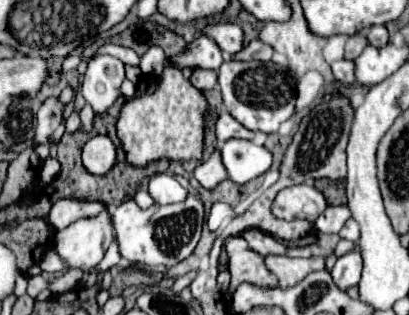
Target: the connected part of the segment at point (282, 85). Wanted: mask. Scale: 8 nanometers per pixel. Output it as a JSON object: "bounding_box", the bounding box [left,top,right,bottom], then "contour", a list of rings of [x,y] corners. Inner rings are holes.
{"bounding_box":[218,59,296,133],"contour":[[[236,59],[226,61],[218,71],[218,85],[220,85],[226,109],[246,129],[276,133],[278,127],[294,115],[294,109],[296,109],[294,79],[288,71],[276,67],[274,63],[236,61]]]}

